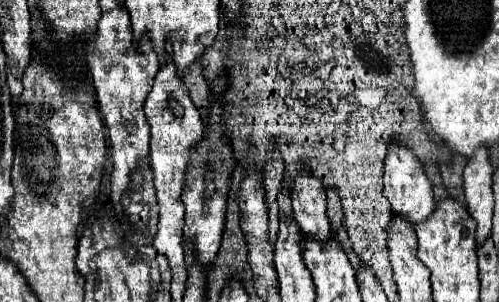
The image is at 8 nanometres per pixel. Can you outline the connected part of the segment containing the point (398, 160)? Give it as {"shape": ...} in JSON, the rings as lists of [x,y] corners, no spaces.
{"shape":[[[396,143],[390,147],[390,153],[384,161],[384,195],[392,207],[392,213],[400,215],[402,219],[410,221],[412,225],[424,223],[430,217],[430,213],[434,213],[434,209],[436,209],[432,185],[430,185],[428,177],[424,175],[420,161],[414,159],[410,149],[396,145]]]}

